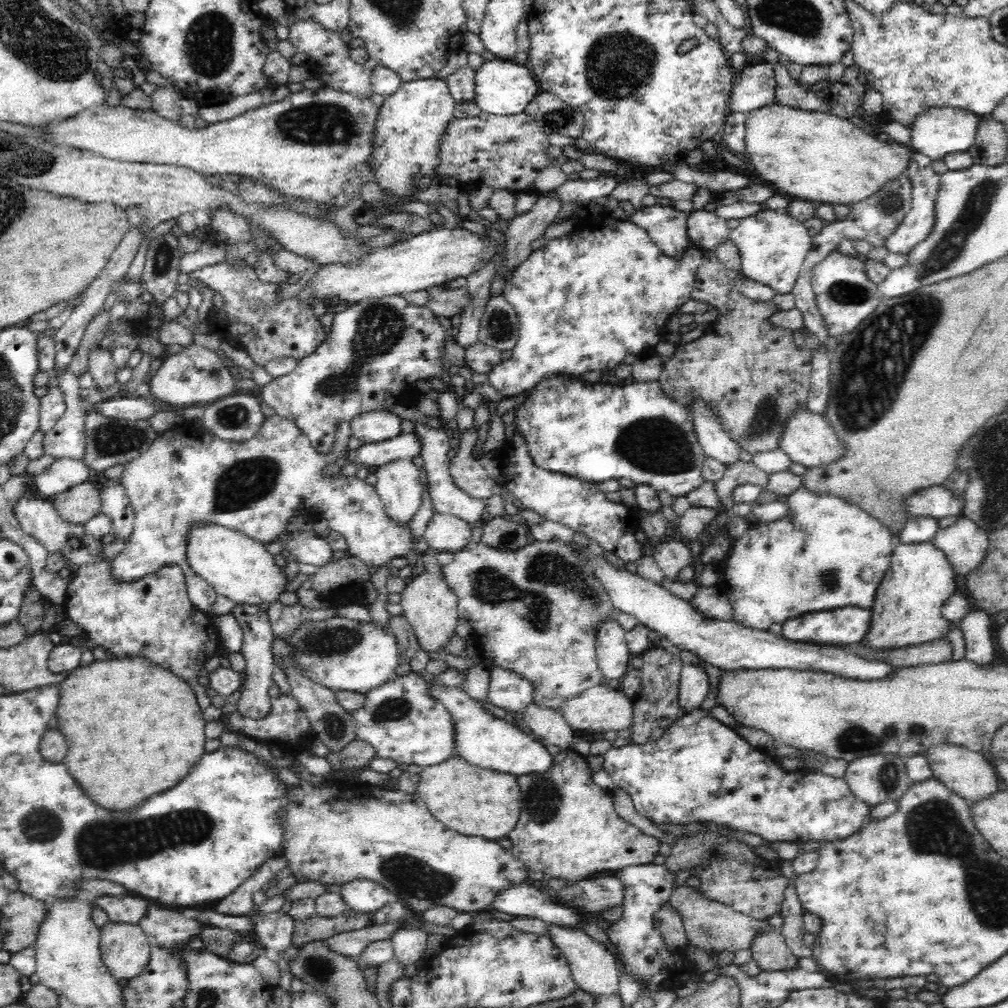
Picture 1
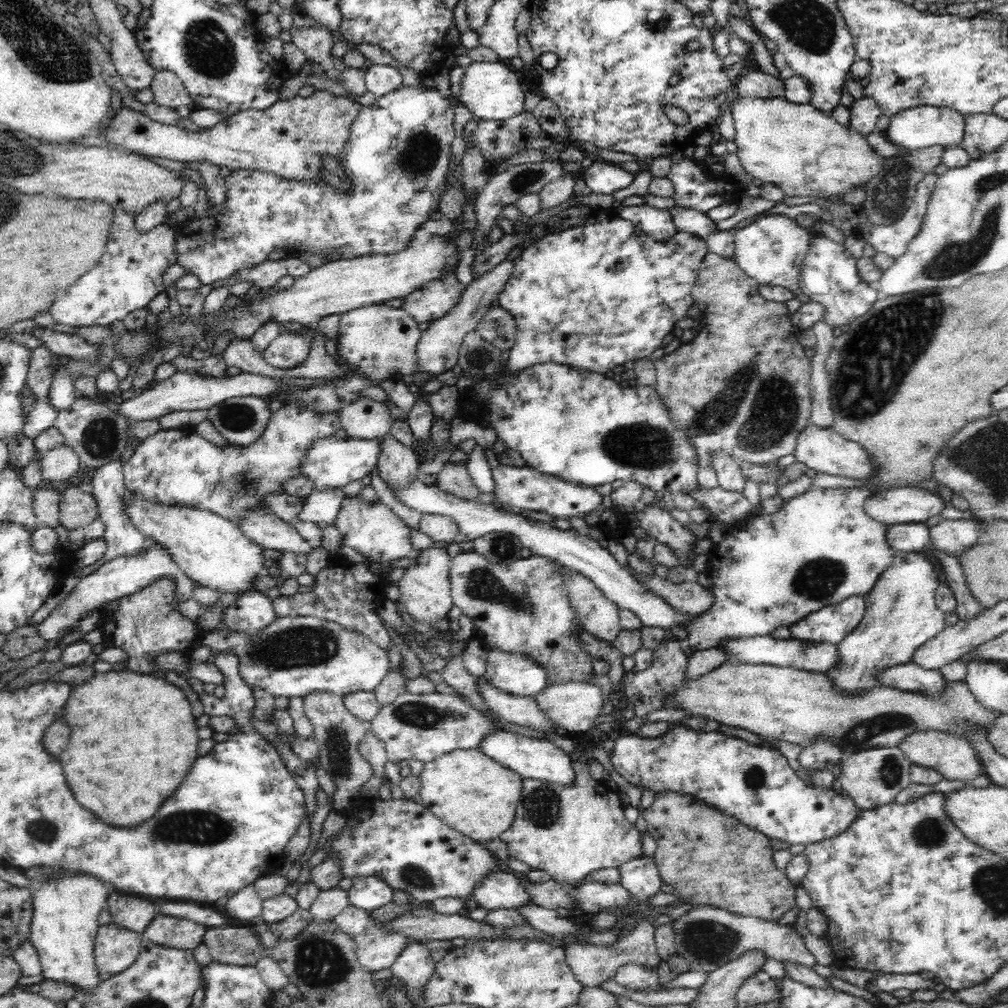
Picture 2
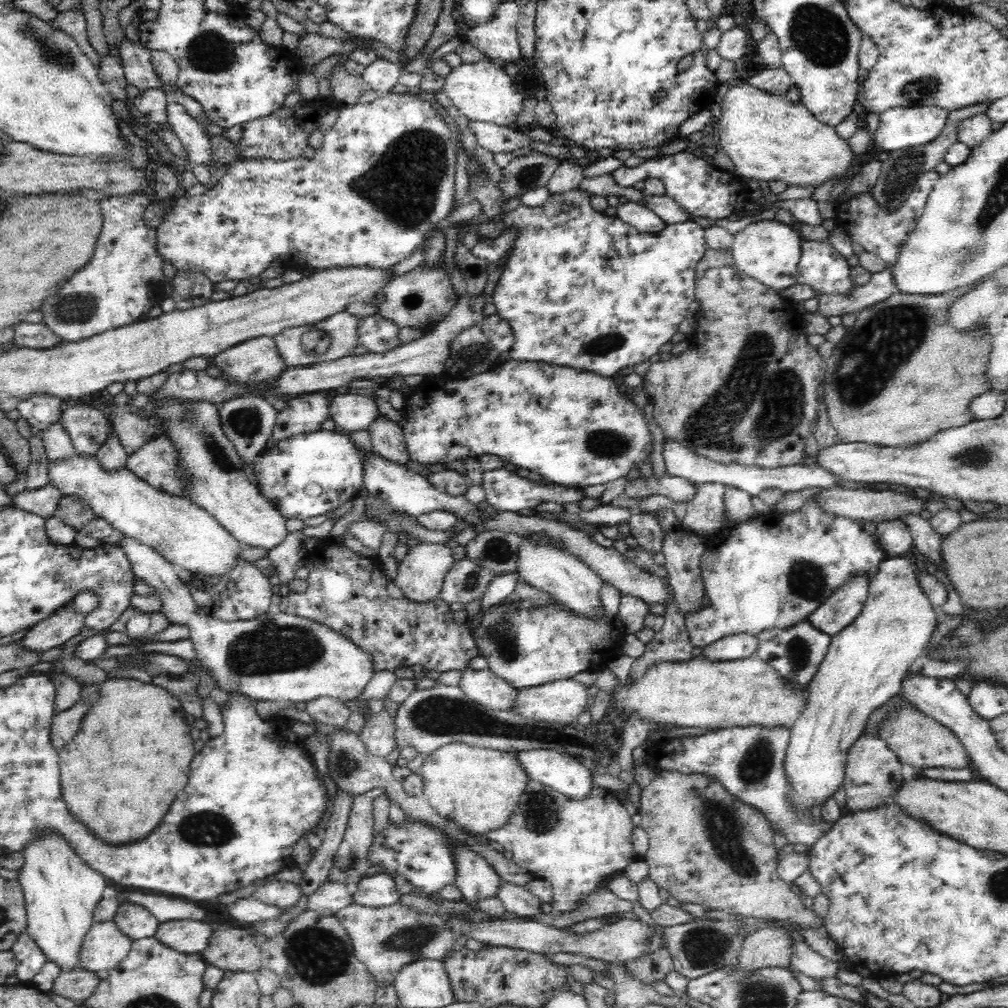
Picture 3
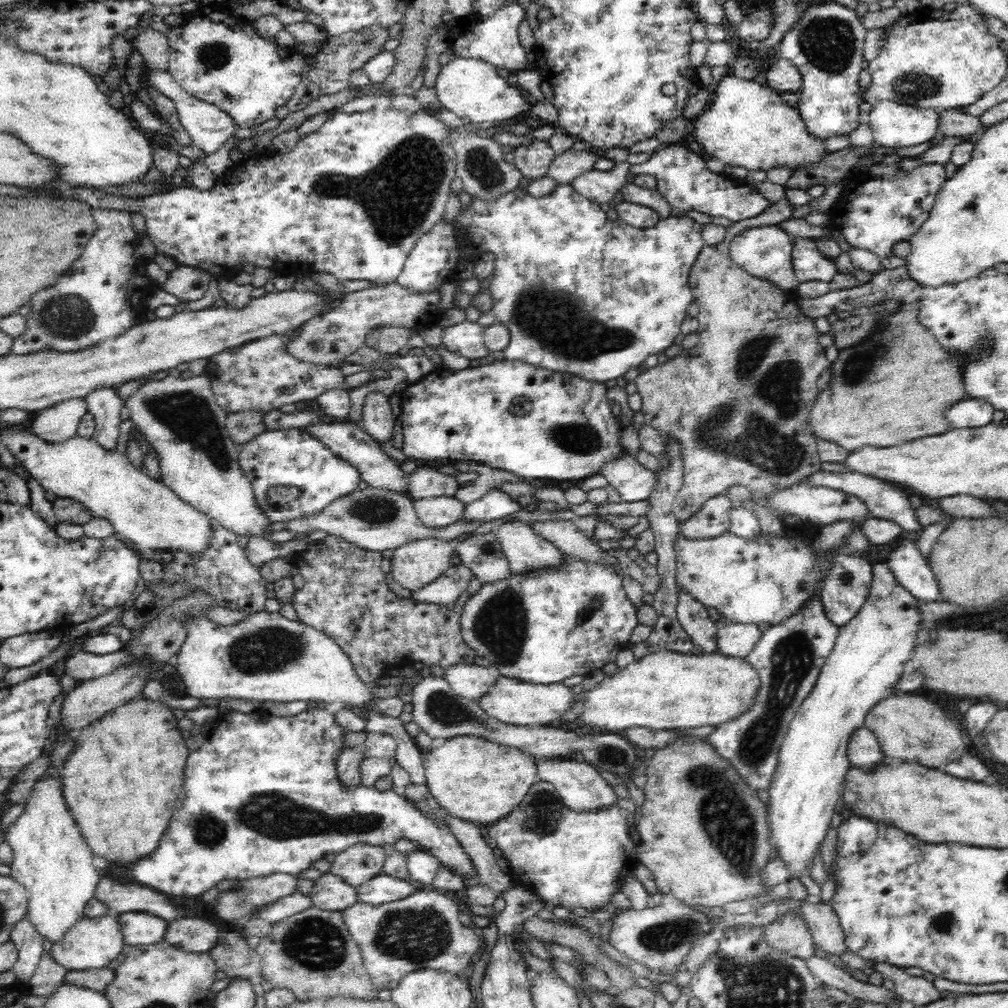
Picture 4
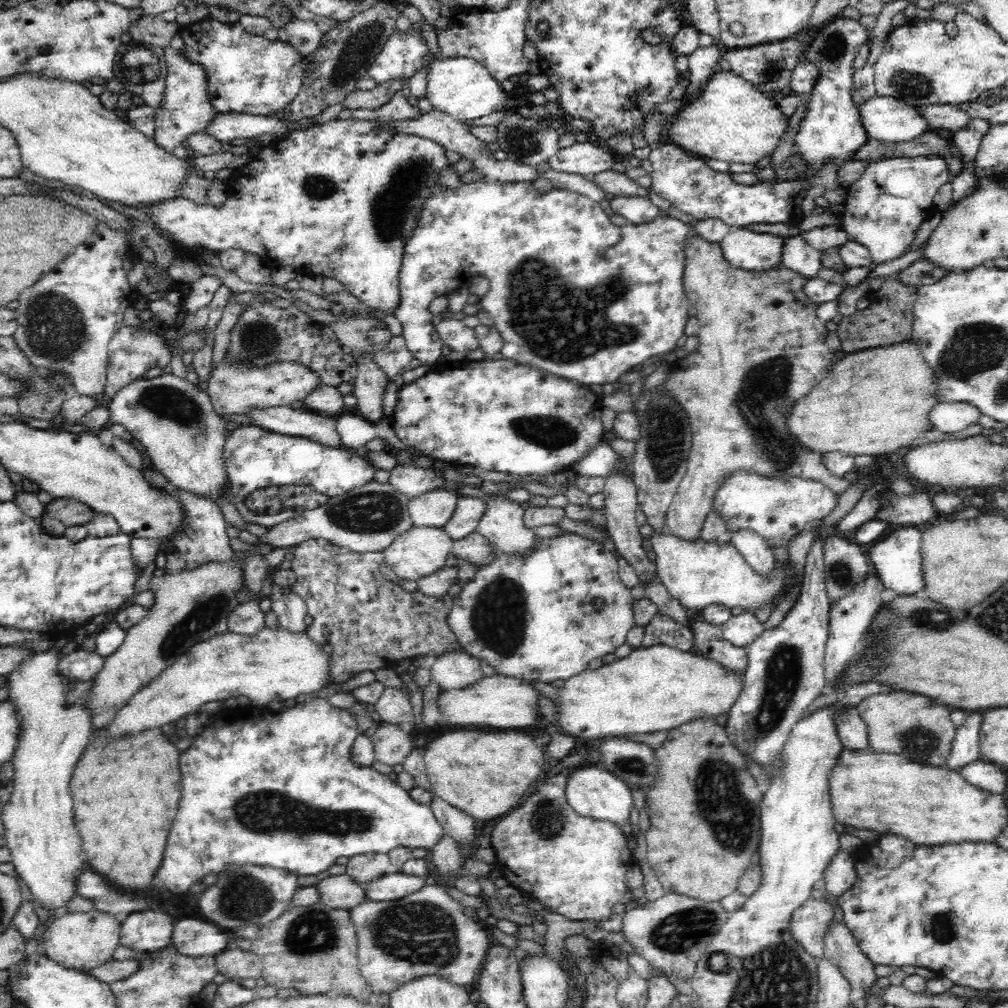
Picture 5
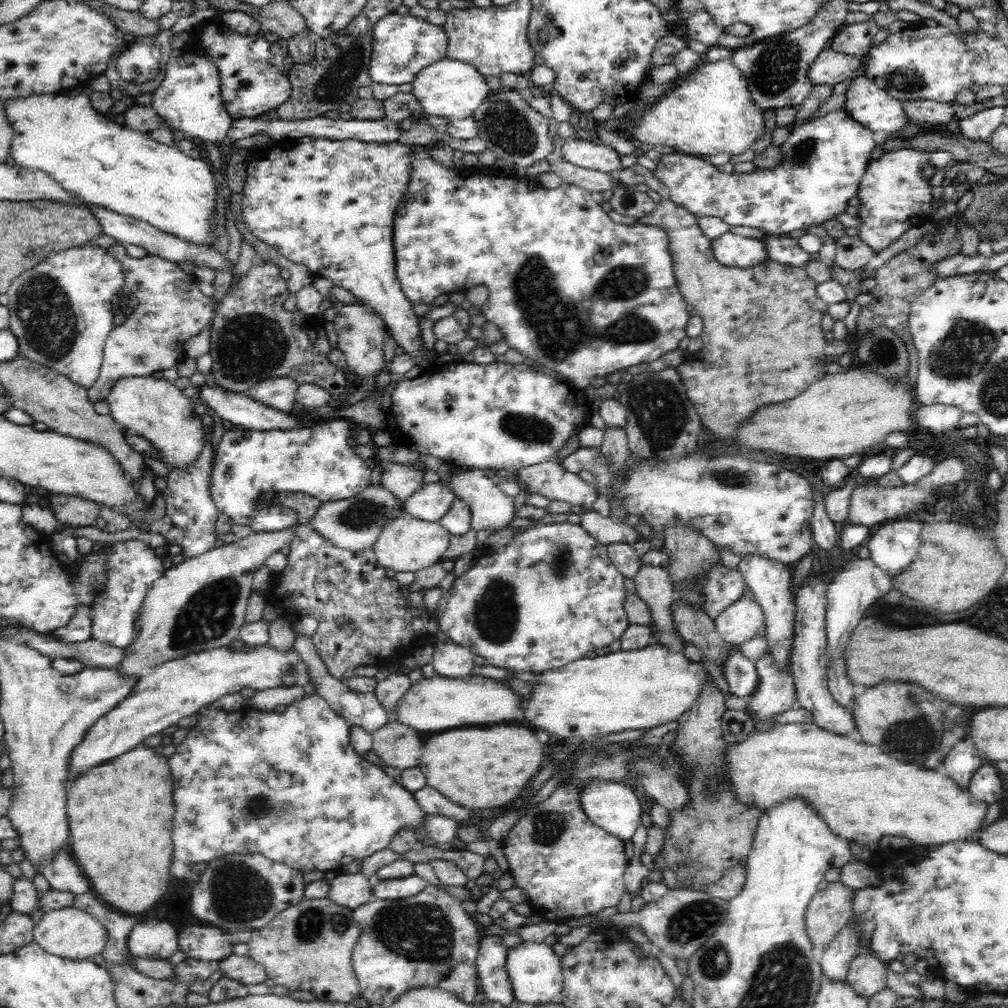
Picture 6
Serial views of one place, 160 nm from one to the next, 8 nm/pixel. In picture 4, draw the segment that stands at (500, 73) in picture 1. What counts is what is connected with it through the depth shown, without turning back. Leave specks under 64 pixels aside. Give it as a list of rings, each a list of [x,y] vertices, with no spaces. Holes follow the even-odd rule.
[[[452,56],[449,62],[441,65],[433,88],[443,108],[466,121],[496,126],[523,119],[530,104],[522,97],[520,88],[508,84],[496,69],[482,60]]]

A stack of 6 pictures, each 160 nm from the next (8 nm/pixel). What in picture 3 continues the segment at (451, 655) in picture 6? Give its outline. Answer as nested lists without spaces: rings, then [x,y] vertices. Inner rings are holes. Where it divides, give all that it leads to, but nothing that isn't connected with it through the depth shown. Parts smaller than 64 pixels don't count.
[[[490,669],[463,670],[458,685],[468,698],[482,706],[496,710],[512,711],[516,690],[509,682],[496,676]]]

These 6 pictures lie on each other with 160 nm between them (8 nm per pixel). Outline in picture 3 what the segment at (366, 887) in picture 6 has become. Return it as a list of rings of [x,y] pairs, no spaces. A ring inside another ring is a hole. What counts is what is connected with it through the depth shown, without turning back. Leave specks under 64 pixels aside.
[[[328,882],[309,896],[306,907],[320,915],[332,915],[353,903],[353,895],[346,885]]]

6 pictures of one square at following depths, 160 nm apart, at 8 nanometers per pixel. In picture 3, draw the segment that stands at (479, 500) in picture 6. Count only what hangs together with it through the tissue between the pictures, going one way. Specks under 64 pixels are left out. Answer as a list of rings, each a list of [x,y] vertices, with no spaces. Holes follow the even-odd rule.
[[[522,538],[520,554],[517,555],[517,570],[522,582],[534,588],[553,594],[556,600],[563,602],[570,611],[578,613],[588,619],[598,618],[600,612],[600,588],[605,580],[592,571],[590,567],[578,559],[576,555],[555,546],[546,546],[543,543],[531,542],[530,538]]]

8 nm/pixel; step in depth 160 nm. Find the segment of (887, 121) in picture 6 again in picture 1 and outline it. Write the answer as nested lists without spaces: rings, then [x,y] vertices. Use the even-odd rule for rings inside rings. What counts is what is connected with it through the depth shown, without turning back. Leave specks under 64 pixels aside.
[[[934,107],[916,114],[916,118],[909,124],[912,140],[908,146],[922,154],[929,156],[931,160],[943,159],[946,154],[952,152],[967,151],[977,136],[978,124],[981,116],[970,113],[966,109],[952,107]]]

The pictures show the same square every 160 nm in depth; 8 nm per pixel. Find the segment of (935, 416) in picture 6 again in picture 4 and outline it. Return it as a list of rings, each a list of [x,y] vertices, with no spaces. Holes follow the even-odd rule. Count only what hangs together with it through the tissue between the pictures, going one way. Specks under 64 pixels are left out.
[[[969,398],[954,404],[944,412],[948,430],[986,426],[992,422],[995,409],[982,398]]]

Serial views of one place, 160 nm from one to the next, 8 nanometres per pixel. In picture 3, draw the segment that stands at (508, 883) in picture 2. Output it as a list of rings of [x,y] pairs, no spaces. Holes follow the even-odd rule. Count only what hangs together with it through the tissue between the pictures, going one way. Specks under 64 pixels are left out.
[[[454,846],[453,861],[456,862],[457,870],[455,886],[461,891],[465,902],[475,904],[478,900],[484,900],[484,898],[497,897],[504,881],[496,872],[496,869],[484,858],[464,846]]]

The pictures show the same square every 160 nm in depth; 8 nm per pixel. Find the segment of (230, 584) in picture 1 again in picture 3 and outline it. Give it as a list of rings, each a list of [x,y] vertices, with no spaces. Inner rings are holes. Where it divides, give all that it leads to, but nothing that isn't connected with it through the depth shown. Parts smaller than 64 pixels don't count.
[[[75,453],[69,458],[50,460],[48,464],[49,484],[60,489],[63,495],[80,497],[80,500],[86,501],[92,507],[96,518],[107,520],[124,536],[136,539],[153,548],[176,568],[189,570],[193,575],[220,576],[220,574],[226,574],[230,568],[234,568],[234,564],[238,562],[240,547],[243,543],[232,537],[216,518],[194,504],[186,496],[182,498],[150,486],[148,482],[132,474],[132,471],[128,470],[126,466],[118,471],[106,471],[100,467],[99,459],[95,455]]]

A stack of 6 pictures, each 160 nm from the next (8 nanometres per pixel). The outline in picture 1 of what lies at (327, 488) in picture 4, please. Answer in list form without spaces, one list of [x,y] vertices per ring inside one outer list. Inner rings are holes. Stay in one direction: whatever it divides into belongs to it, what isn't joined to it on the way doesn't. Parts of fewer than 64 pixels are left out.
[[[400,433],[384,442],[368,442],[355,450],[348,450],[344,459],[354,463],[357,468],[382,467],[386,462],[400,458],[414,460],[414,456],[421,455],[420,450],[422,441],[416,433]]]

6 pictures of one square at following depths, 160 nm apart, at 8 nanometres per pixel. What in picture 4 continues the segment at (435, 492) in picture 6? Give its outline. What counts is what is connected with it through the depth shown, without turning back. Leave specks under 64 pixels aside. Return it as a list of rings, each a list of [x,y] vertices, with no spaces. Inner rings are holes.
[[[455,496],[423,498],[413,503],[420,522],[429,529],[439,530],[458,522],[464,516],[465,504]]]

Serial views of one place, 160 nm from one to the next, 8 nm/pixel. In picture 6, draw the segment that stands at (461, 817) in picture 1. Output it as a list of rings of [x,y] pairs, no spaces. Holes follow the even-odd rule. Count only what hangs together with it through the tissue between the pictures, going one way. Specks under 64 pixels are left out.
[[[490,726],[490,728],[448,729],[433,735],[423,744],[419,760],[420,770],[424,773],[426,784],[441,792],[458,806],[468,806],[470,810],[502,808],[524,792],[528,782],[536,776],[544,762],[542,742],[530,728],[522,726]]]

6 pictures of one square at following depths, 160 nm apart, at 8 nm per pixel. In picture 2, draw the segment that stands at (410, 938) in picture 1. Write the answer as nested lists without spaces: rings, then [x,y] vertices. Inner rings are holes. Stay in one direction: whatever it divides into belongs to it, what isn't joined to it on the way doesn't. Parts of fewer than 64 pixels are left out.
[[[408,941],[404,952],[391,966],[392,974],[403,982],[407,998],[413,1006],[423,1001],[424,985],[435,972],[435,964],[425,944],[420,941]]]

